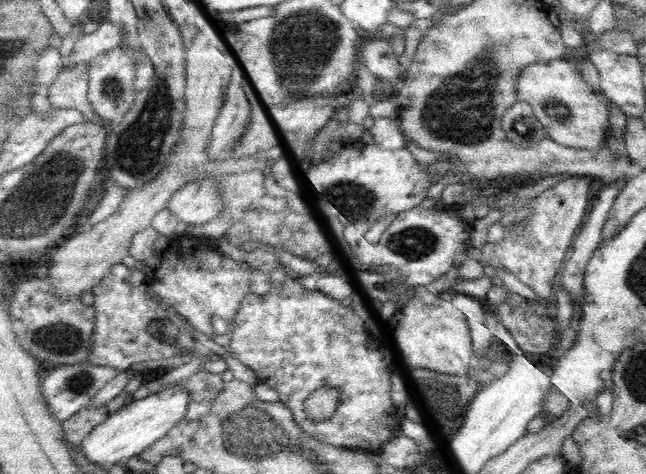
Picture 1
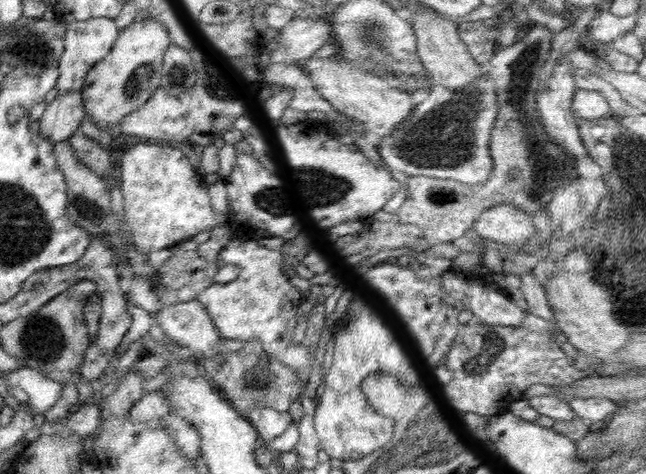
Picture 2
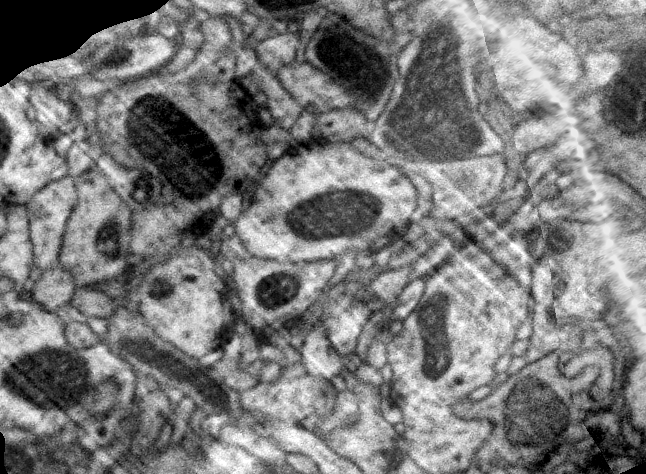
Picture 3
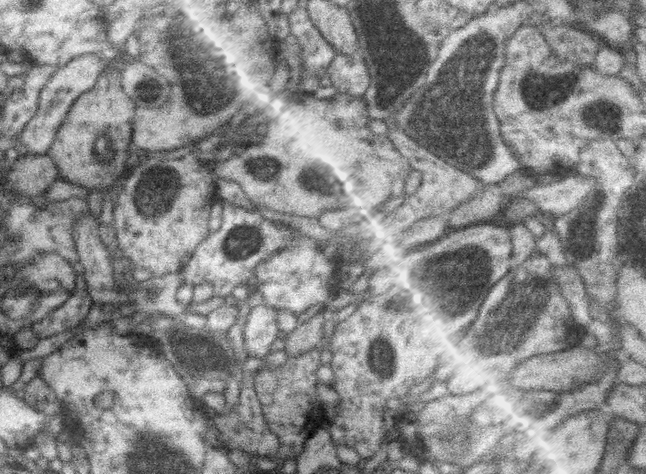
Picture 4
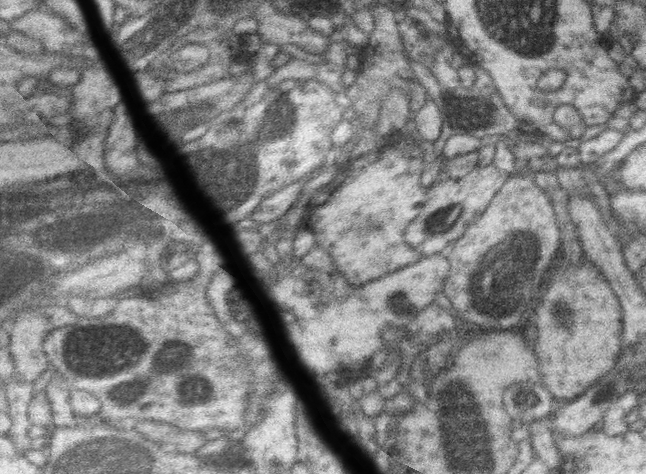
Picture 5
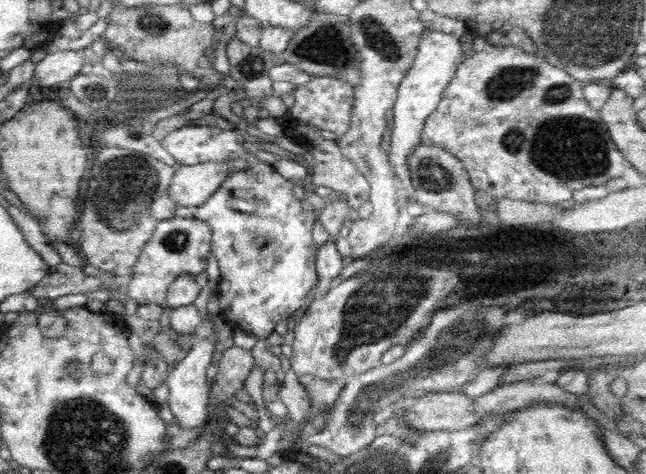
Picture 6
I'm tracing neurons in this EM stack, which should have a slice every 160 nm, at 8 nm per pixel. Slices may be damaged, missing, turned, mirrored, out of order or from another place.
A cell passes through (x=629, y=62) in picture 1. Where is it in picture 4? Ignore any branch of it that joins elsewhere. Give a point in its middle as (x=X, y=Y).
(x=81, y=74)

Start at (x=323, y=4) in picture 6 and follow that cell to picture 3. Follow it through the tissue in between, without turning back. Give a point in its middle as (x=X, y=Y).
(x=273, y=53)

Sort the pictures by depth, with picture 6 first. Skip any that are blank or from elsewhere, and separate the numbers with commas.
6, 5, 4, 3, 2, 1

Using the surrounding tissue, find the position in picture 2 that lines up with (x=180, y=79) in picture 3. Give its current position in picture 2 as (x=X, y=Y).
(x=210, y=5)

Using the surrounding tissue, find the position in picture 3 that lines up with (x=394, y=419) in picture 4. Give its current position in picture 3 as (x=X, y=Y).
(x=473, y=413)

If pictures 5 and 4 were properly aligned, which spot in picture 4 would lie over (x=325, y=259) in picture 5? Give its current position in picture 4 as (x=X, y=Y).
(x=333, y=219)

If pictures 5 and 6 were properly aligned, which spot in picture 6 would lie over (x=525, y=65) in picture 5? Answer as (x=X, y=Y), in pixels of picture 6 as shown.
(x=89, y=389)

